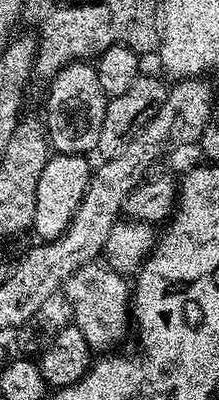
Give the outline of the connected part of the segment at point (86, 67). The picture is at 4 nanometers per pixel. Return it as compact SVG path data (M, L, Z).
M85 60L67 64L58 74L48 79L47 86L49 95L45 98L43 125L50 147L58 154L88 155L96 151L107 101L103 88L99 88L96 65Z

